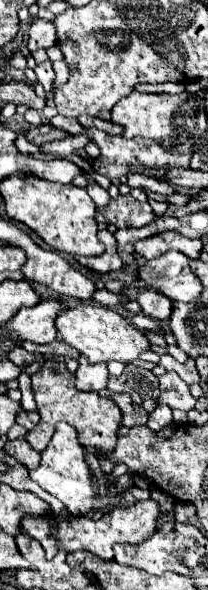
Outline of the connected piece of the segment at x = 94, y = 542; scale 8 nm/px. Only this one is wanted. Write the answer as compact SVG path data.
M145 499L145 501L135 501L133 505L115 507L113 511L101 515L99 519L79 515L79 517L71 517L71 521L63 521L63 519L57 517L57 525L59 525L57 539L50 535L49 517L25 517L21 527L23 527L23 533L37 539L43 545L49 559L57 553L57 549L63 549L67 553L85 549L85 551L99 555L101 559L111 559L115 543L133 543L135 545L139 541L145 541L147 537L151 537L157 529L159 517L161 517L159 503L155 499Z

